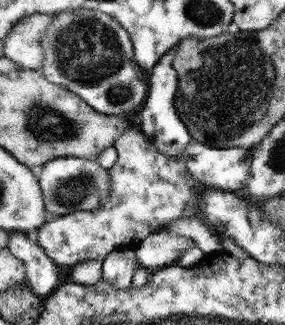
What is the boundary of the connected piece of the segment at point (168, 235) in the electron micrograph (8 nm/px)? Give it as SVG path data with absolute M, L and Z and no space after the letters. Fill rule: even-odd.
M160 229L133 245L139 267L132 275L131 285L140 288L147 283L147 267L165 267L178 263L182 255L195 245L190 237Z

